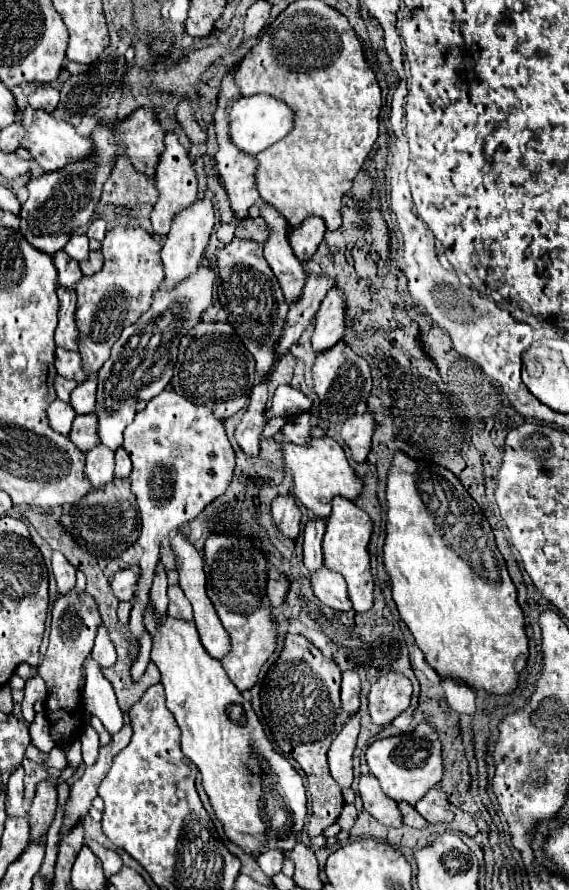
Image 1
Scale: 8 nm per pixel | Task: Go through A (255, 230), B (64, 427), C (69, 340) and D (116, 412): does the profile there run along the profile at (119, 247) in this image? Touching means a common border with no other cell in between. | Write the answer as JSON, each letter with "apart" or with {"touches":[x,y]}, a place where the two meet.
{"A":"apart","B":"apart","C":{"touches":[78,337]},"D":{"touches":[124,328]}}

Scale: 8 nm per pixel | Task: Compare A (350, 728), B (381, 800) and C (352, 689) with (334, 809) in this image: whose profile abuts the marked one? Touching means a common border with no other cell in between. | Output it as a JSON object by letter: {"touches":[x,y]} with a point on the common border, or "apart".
{"A":{"touches":[327,756]},"B":"apart","C":{"touches":[339,696]}}

